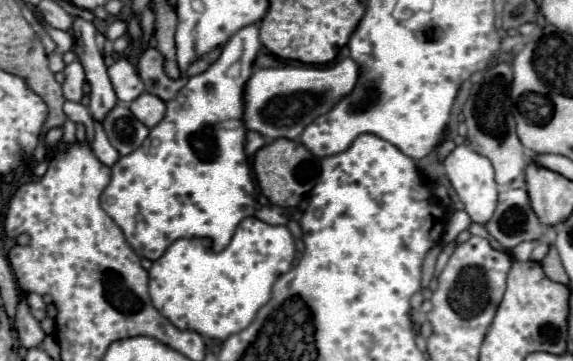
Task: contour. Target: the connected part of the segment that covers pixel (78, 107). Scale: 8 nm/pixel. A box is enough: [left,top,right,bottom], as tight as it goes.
[64,101,95,142]

